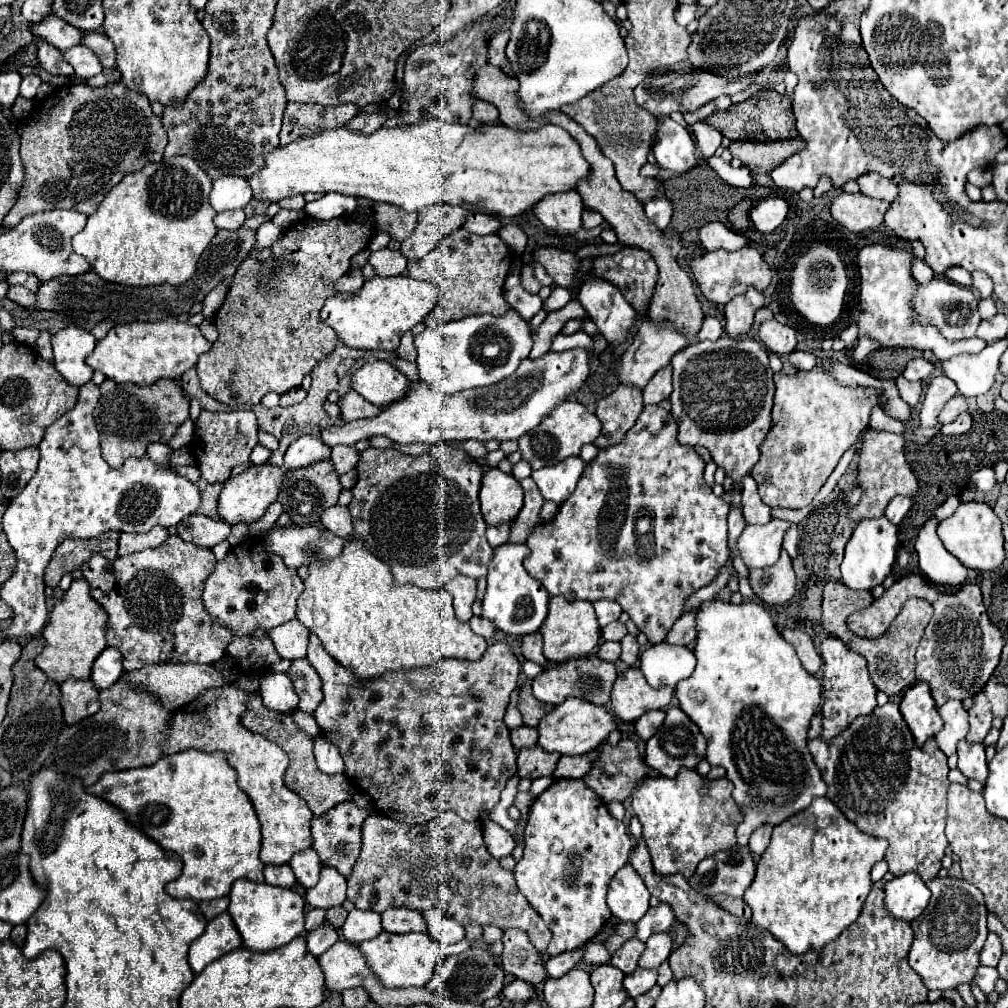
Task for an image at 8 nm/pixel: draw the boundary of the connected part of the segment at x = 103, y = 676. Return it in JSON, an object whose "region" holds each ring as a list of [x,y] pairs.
{"region":[[[104,648],[102,654],[92,664],[90,680],[98,690],[110,688],[122,676],[122,656],[118,648]]]}

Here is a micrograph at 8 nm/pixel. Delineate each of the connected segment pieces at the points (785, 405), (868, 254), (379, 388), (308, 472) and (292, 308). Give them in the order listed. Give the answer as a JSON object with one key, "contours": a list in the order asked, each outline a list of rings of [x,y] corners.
{"contours":[[[[786,360],[782,370],[774,374],[776,394],[774,394],[774,406],[770,412],[772,424],[770,424],[766,438],[760,444],[760,460],[752,468],[752,476],[758,482],[760,498],[768,506],[794,508],[794,510],[808,506],[814,500],[814,496],[820,492],[820,488],[826,484],[828,476],[838,466],[842,454],[852,444],[856,444],[860,432],[868,428],[872,408],[876,406],[882,408],[882,404],[886,404],[886,396],[882,390],[866,388],[866,386],[858,386],[858,388],[846,386],[834,380],[828,368],[830,364],[826,362],[818,368],[814,366],[812,370],[798,370],[794,364]]],[[[870,244],[860,250],[860,260],[858,260],[860,278],[862,278],[862,286],[860,286],[862,314],[858,320],[860,334],[872,336],[884,348],[898,346],[898,348],[916,348],[922,352],[932,350],[936,354],[936,358],[940,358],[940,360],[948,360],[958,354],[982,352],[986,348],[986,342],[982,342],[978,338],[950,342],[936,328],[920,326],[918,322],[914,322],[916,314],[914,314],[912,302],[910,302],[914,288],[916,288],[916,280],[910,274],[910,258],[912,256],[914,256],[912,252],[892,250],[888,246],[880,246],[880,244]]],[[[384,360],[366,362],[352,374],[352,390],[376,406],[400,400],[408,390],[408,384],[408,378]]],[[[318,460],[306,468],[296,468],[296,470],[286,470],[284,482],[278,494],[278,502],[282,504],[284,512],[292,518],[292,524],[296,526],[310,526],[320,520],[320,514],[334,506],[338,502],[342,486],[338,484],[338,472],[334,470],[330,460]]],[[[378,202],[374,204],[372,214],[366,222],[356,222],[354,216],[340,216],[332,220],[302,218],[290,226],[278,242],[246,258],[234,274],[234,282],[226,294],[224,304],[214,314],[214,324],[220,336],[214,346],[198,358],[196,368],[202,388],[218,402],[234,408],[258,404],[268,392],[284,394],[290,388],[298,388],[302,384],[302,378],[312,372],[318,360],[326,358],[338,344],[336,332],[330,326],[322,324],[320,310],[326,298],[336,294],[332,284],[348,272],[352,254],[364,250],[376,232],[388,232],[394,240],[402,242],[414,232],[414,228],[416,212],[402,212],[392,204]]]]}

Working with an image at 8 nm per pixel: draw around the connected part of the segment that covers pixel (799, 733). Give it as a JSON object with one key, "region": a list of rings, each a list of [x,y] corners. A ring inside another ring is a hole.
{"region":[[[712,600],[712,602],[704,602],[702,604],[702,612],[698,612],[698,640],[696,640],[696,646],[694,646],[694,654],[696,654],[696,668],[692,672],[690,678],[678,682],[676,686],[676,696],[680,700],[680,708],[690,716],[690,720],[700,728],[700,732],[704,734],[704,738],[708,740],[708,746],[706,746],[706,760],[710,762],[710,766],[722,766],[726,768],[726,778],[734,784],[734,790],[732,790],[732,798],[734,802],[738,804],[738,808],[742,810],[742,822],[738,824],[736,828],[736,836],[738,836],[738,844],[748,844],[748,838],[750,834],[760,828],[760,826],[778,826],[782,824],[784,820],[788,820],[790,816],[802,812],[804,808],[808,808],[812,804],[814,798],[818,796],[824,796],[826,794],[826,784],[822,780],[822,774],[818,772],[818,766],[814,764],[812,760],[812,754],[808,752],[808,730],[810,730],[810,720],[820,704],[820,680],[814,678],[812,674],[808,674],[798,656],[796,656],[796,650],[792,644],[788,644],[782,634],[776,630],[774,626],[774,620],[772,616],[768,614],[768,610],[760,604],[754,604],[754,602],[746,602],[746,604],[730,604],[730,602],[718,602],[718,600]]]}

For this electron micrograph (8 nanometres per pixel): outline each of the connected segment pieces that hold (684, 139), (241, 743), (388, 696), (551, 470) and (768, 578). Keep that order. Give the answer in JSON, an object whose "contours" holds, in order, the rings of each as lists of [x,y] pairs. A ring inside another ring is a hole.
{"contours":[[[[670,118],[660,124],[652,150],[656,162],[666,170],[692,170],[698,164],[692,136],[684,126]]],[[[230,682],[222,688],[208,688],[202,692],[202,696],[172,712],[162,750],[166,754],[176,754],[186,748],[196,748],[202,752],[224,752],[228,764],[236,770],[238,788],[248,794],[262,824],[260,860],[264,864],[288,864],[294,852],[312,846],[312,812],[308,804],[284,784],[284,772],[288,768],[286,752],[282,752],[278,744],[242,726],[242,716],[248,704],[246,700],[250,696],[252,692],[240,688],[238,682]]],[[[310,634],[306,660],[322,678],[324,692],[314,720],[322,736],[338,746],[346,760],[348,780],[372,796],[378,814],[406,824],[426,824],[442,810],[454,810],[462,820],[478,820],[482,812],[492,812],[508,778],[516,772],[516,750],[504,724],[510,692],[516,688],[520,674],[520,662],[510,646],[496,642],[476,662],[446,658],[430,668],[398,670],[386,672],[380,678],[358,680],[324,650],[318,636]],[[442,772],[450,774],[450,784],[436,782]]],[[[576,456],[570,460],[562,460],[562,464],[534,470],[532,480],[540,488],[544,500],[562,504],[574,492],[576,482],[582,476],[584,468],[586,468],[584,460]]],[[[782,550],[782,556],[774,566],[750,572],[750,586],[764,606],[786,604],[796,590],[796,576],[788,552]]]]}

